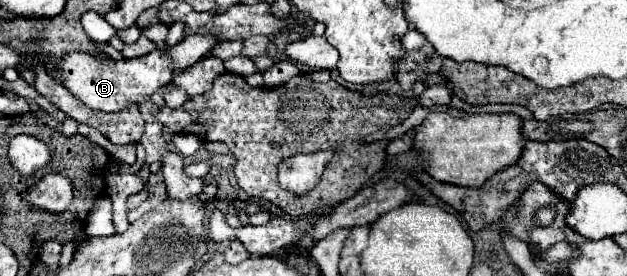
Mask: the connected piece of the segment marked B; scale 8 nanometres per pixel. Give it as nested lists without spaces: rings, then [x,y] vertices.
[[[210,32],[208,34],[190,34],[190,36],[186,36],[186,40],[182,40],[182,44],[176,44],[174,48],[168,48],[166,52],[154,50],[150,54],[122,60],[122,62],[114,62],[108,58],[100,60],[100,58],[94,58],[84,52],[70,52],[70,56],[66,56],[66,60],[62,62],[62,70],[58,72],[56,78],[60,78],[64,82],[64,86],[70,88],[70,92],[74,96],[78,96],[90,108],[104,110],[104,112],[118,112],[124,106],[128,106],[128,102],[134,102],[134,104],[144,102],[160,86],[168,84],[178,74],[178,70],[182,72],[182,70],[194,66],[200,58],[208,56],[212,52],[212,48],[220,42],[222,42],[222,38],[218,38]]]

